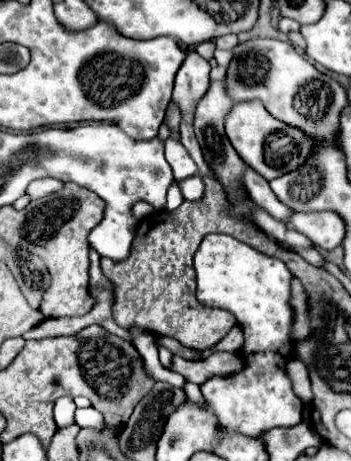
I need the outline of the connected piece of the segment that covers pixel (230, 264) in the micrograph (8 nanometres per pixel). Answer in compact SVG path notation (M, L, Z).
M207 234L195 252L197 300L211 308L231 312L245 332L241 356L247 368L235 376L213 376L201 384L203 398L215 408L219 422L245 436L261 436L271 428L301 422L303 402L293 394L285 364L293 358L289 330L293 310L289 306L291 272L283 262L271 258L227 234Z

